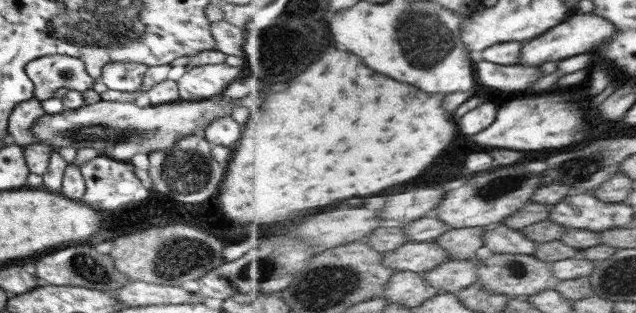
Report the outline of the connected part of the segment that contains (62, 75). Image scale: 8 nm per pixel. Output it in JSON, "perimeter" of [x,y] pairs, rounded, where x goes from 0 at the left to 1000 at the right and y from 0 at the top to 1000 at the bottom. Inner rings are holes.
{"perimeter":[[[68,176],[46,195],[38,224],[52,265],[52,310],[61,326],[79,316],[93,284],[131,294],[145,284],[148,265],[127,195],[107,176]]]}

